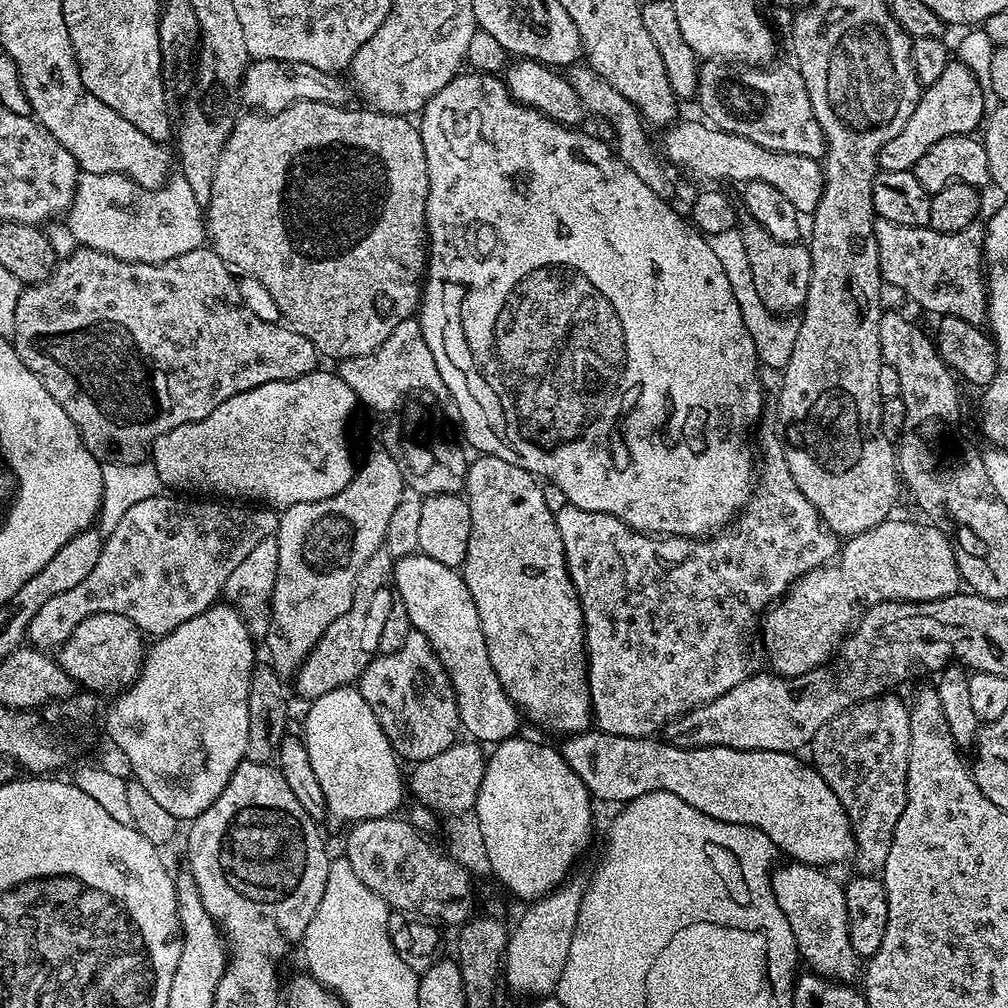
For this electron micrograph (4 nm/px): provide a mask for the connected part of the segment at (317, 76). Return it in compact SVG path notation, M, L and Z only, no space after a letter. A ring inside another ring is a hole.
M252 60L244 71L243 80L240 81L238 96L252 107L249 109L267 114L286 110L286 106L294 102L327 102L344 106L349 103L348 92L350 96L350 84L343 75L318 70L318 66L310 66L306 62Z

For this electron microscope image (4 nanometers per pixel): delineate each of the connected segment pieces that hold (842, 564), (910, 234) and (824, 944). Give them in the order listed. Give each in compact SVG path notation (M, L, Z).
M889 518L884 520L878 526L874 526L870 530L866 530L857 536L849 536L839 545L838 555L826 561L822 566L818 566L809 572L803 572L799 578L789 586L788 591L771 605L763 613L762 624L764 620L764 648L768 651L768 660L771 671L777 676L791 678L794 676L804 676L808 672L813 672L816 668L827 663L827 656L831 657L833 653L839 649L845 636L849 635L850 629L855 625L858 617L863 613L864 609L872 604L881 604L882 602L890 602L891 600L902 600L906 604L917 604L918 602L930 602L931 600L940 600L943 596L954 596L961 591L962 581L960 579L960 571L956 565L956 550L948 535L943 528L936 527L931 522L923 522L924 524L915 524L912 520L896 520L897 518Z
M877 219L876 241L880 275L885 285L893 284L894 287L901 288L918 307L933 312L933 317L953 316L962 318L962 322L970 322L977 326L987 321L988 290L984 267L984 228L979 223L966 226L961 232L939 232L930 227L898 226L889 220Z
M784 862L771 873L772 893L796 939L796 951L817 976L852 982L861 975L862 960L856 955L848 933L844 884L820 866Z

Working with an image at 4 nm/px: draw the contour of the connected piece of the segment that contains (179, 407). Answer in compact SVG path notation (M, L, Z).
M80 246L76 252L61 259L52 275L47 276L41 284L29 284L21 291L18 310L14 310L14 330L10 339L18 358L22 358L24 365L42 382L42 386L50 390L50 398L54 398L54 402L58 402L58 406L66 410L70 422L74 422L74 426L84 437L84 444L97 460L110 464L143 464L149 459L153 444L158 438L162 438L162 434L170 434L170 430L178 426L206 418L214 414L214 410L218 410L222 402L254 390L266 382L293 380L317 371L318 353L314 342L310 342L310 338L302 338L302 334L283 323L271 324L258 313L251 312L240 297L240 288L236 285L235 278L237 279L233 269L208 246L190 250L189 253L180 254L161 264L124 261L97 249Z

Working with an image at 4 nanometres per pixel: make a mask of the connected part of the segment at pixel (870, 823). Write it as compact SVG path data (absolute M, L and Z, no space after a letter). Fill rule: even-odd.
M881 694L873 696L871 700L861 700L858 704L851 704L845 712L839 712L834 718L830 718L830 722L826 722L814 734L810 745L810 763L816 769L816 773L824 779L826 786L830 786L830 790L834 790L834 794L838 798L838 802L842 804L842 810L848 815L848 821L852 823L852 837L856 843L856 851L854 853L855 871L862 876L876 876L883 873L886 866L886 854L890 854L890 842L894 838L894 826L898 826L898 818L902 818L902 810L906 806L906 774L908 773L908 751L910 750L910 718L908 717L909 705L904 704L896 696L888 696L892 694Z

